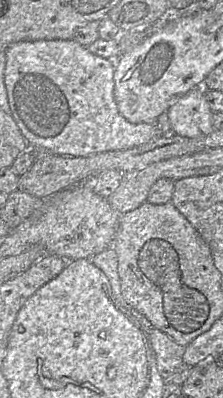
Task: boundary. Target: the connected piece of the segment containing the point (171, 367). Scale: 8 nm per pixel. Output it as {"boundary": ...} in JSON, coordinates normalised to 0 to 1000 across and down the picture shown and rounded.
{"boundary":[[[691,822],[664,827],[664,844],[695,887],[704,930],[749,960],[758,947],[825,915],[830,872]]]}

